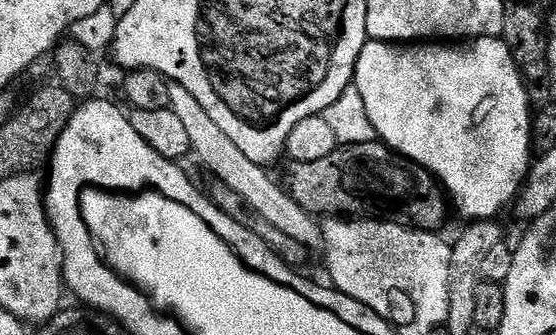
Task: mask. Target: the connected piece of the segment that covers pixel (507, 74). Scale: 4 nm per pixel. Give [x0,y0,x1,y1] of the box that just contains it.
[355,38,534,221]

